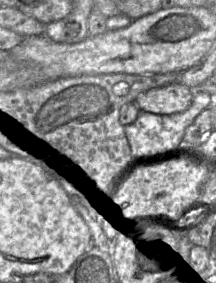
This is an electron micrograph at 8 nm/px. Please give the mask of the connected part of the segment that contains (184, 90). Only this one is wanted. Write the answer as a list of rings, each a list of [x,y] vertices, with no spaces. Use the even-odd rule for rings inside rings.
[[[175,82],[141,93],[135,103],[141,111],[170,115],[187,110],[192,104],[194,93],[195,90]]]

